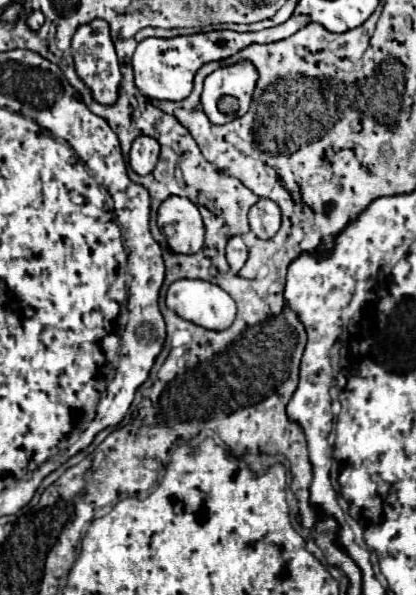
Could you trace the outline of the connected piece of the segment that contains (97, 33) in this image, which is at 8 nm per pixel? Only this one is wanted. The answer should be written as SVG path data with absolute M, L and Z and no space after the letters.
M101 18L81 26L73 36L73 58L75 58L75 70L79 78L87 84L87 88L93 92L93 98L101 104L113 104L117 100L117 90L121 82L119 62L115 48L111 46L111 34L109 24Z

